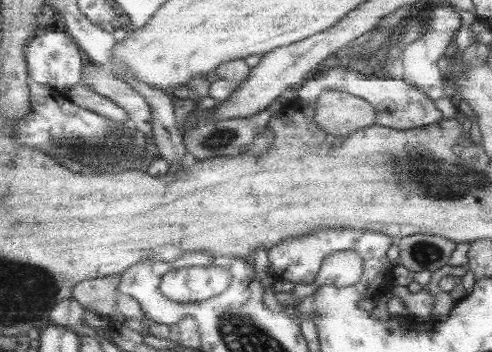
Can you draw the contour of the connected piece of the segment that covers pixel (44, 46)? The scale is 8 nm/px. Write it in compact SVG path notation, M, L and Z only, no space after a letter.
M43 31L30 41L25 49L30 79L64 92L82 81L83 53L68 32Z

